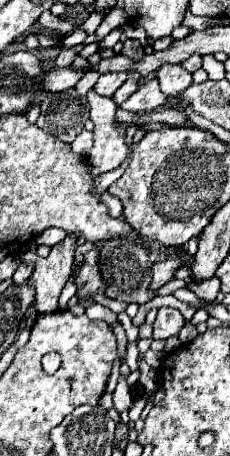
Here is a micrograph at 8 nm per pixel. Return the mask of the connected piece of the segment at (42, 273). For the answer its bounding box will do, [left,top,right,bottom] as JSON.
[17,235,79,313]

